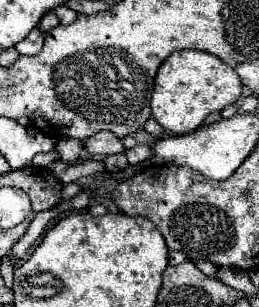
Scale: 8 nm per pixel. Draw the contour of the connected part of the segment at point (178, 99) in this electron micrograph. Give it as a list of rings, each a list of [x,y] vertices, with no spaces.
[[[185,49],[169,55],[159,67],[151,97],[151,115],[167,133],[185,135],[193,133],[209,113],[221,111],[223,107],[235,103],[241,93],[243,83],[227,63],[211,53]]]

